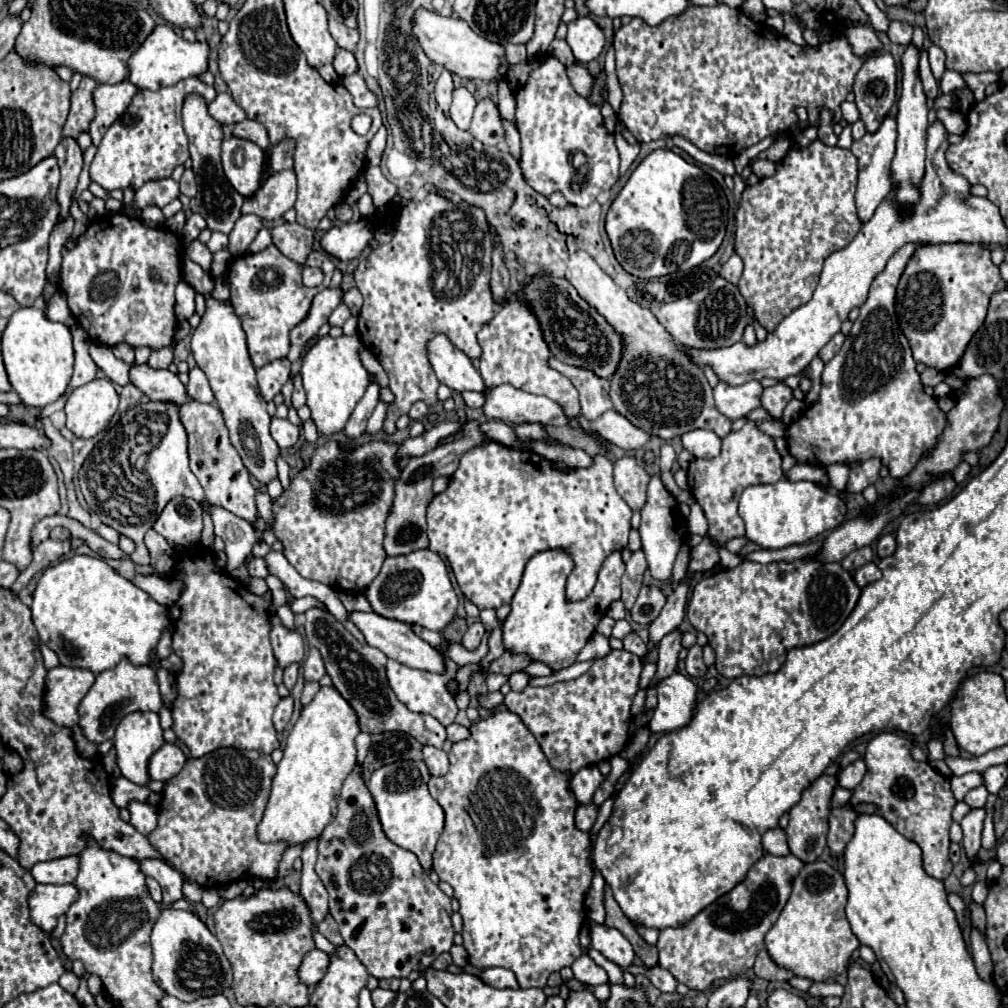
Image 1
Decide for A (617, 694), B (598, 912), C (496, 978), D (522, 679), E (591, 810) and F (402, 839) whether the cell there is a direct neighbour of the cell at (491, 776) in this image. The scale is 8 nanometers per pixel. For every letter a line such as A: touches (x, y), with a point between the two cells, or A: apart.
A: touches (537, 742)
B: touches (587, 893)
C: touches (507, 969)
D: apart
E: touches (575, 822)
F: touches (444, 818)

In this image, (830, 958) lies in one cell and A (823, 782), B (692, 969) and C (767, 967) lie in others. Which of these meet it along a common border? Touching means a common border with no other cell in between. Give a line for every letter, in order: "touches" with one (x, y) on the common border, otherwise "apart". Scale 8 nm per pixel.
A: touches (812, 861)
B: touches (783, 906)
C: touches (777, 963)

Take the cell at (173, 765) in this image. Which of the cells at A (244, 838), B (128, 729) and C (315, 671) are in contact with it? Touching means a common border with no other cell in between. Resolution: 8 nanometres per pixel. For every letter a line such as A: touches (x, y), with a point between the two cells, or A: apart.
A: touches (177, 773)
B: touches (149, 762)
C: apart

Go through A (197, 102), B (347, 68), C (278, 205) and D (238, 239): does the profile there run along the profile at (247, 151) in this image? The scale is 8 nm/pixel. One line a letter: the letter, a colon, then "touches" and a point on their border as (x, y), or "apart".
A: touches (225, 174)
B: apart
C: touches (256, 191)
D: apart

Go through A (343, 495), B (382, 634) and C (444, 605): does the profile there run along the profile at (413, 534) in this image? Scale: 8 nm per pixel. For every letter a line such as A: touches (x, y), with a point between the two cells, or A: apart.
A: touches (391, 511)
B: apart
C: touches (407, 553)

